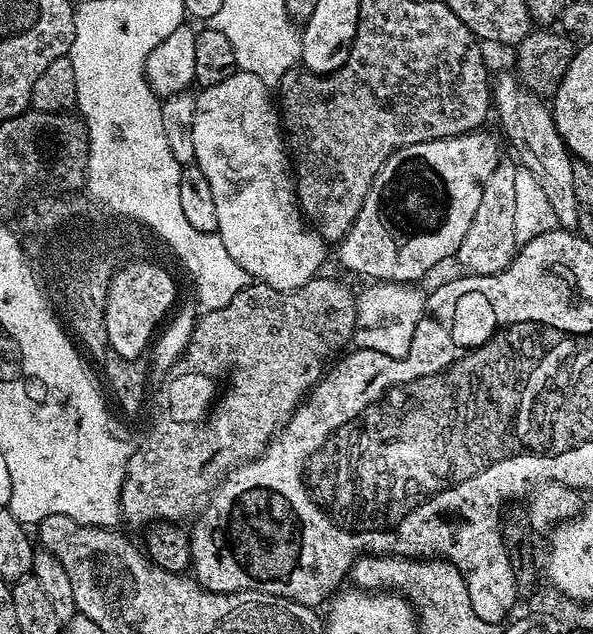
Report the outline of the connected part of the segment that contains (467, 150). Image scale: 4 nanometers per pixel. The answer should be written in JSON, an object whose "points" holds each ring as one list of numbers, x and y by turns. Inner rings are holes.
{"points":[[479,128,460,136,437,138,431,142,421,142,400,148,396,152,392,152,392,156,388,156,388,160,380,168,376,180,372,180,372,189,378,190,378,186,390,178,390,172,396,170,402,160,412,158,412,154,438,154,438,170,446,178,448,188,454,196,454,206,452,206,452,214,448,220,448,252,452,252,454,255,457,255,464,236,468,236,468,227,472,225,472,216,476,216,476,207,480,205,480,195,484,193,484,184,488,184,488,176,492,176,492,172,496,172,498,163,504,158,503,143,500,141,499,135,497,133,494,135,492,131,486,129]]}

